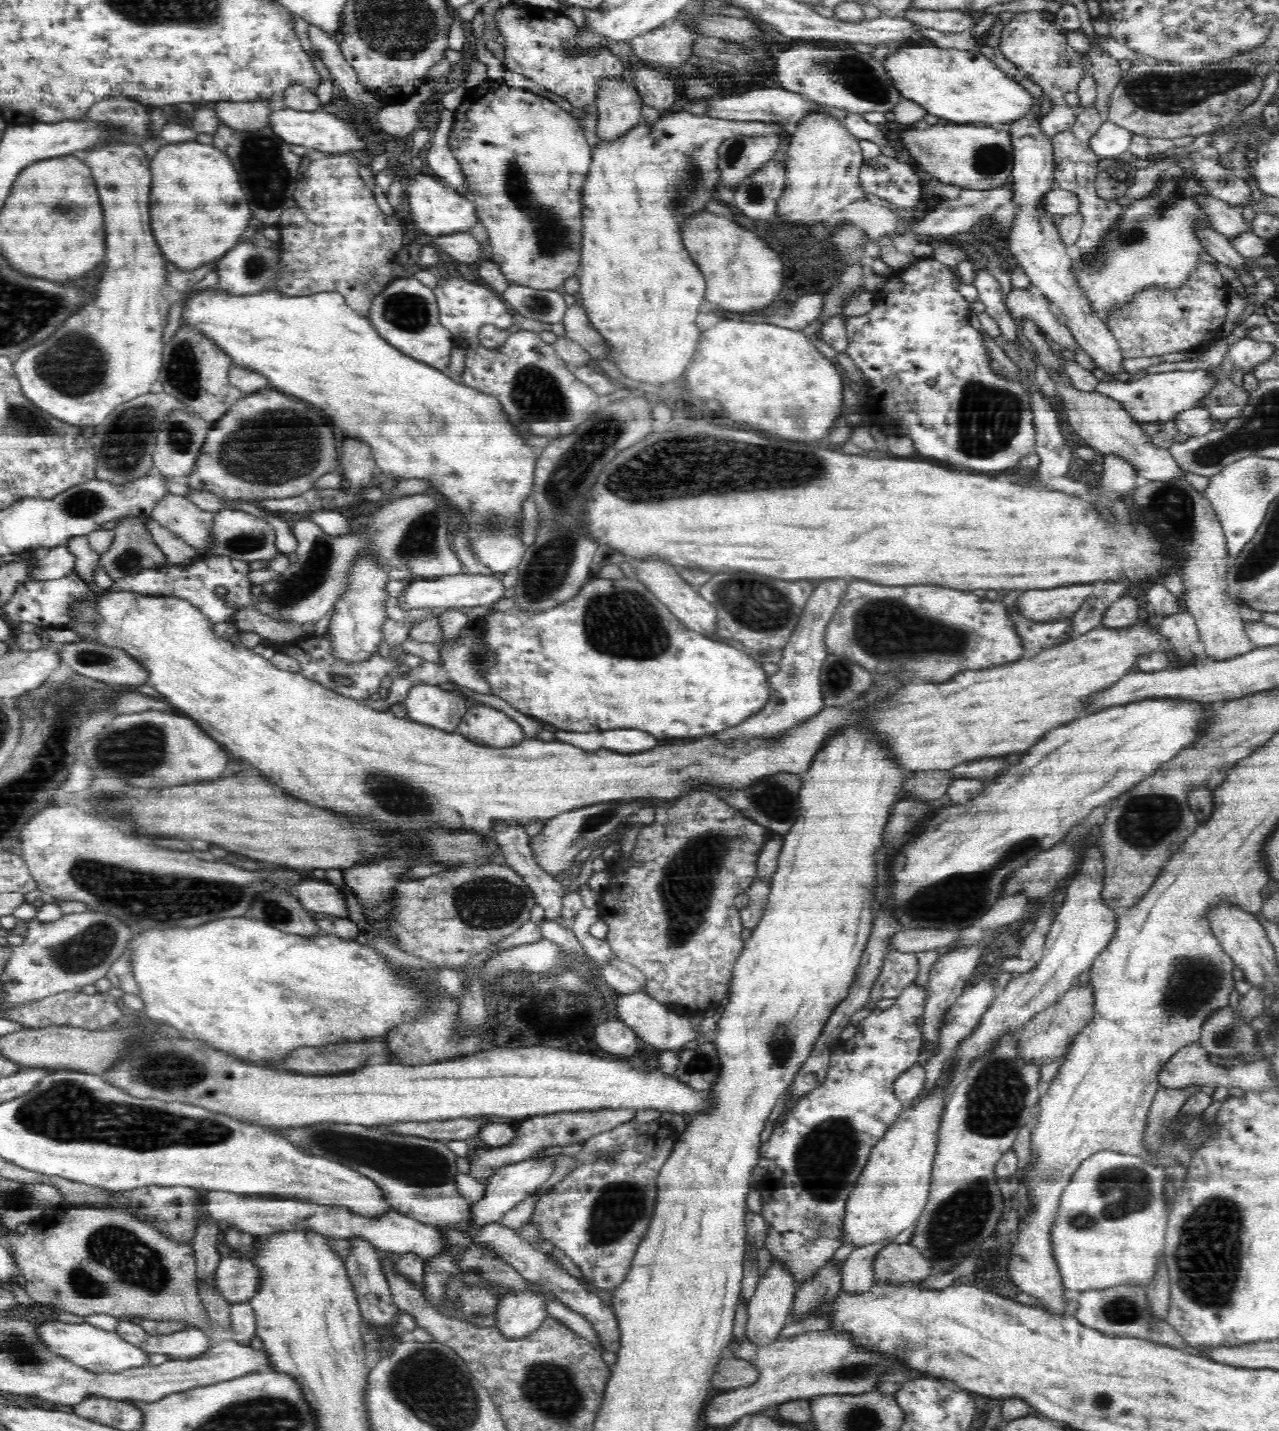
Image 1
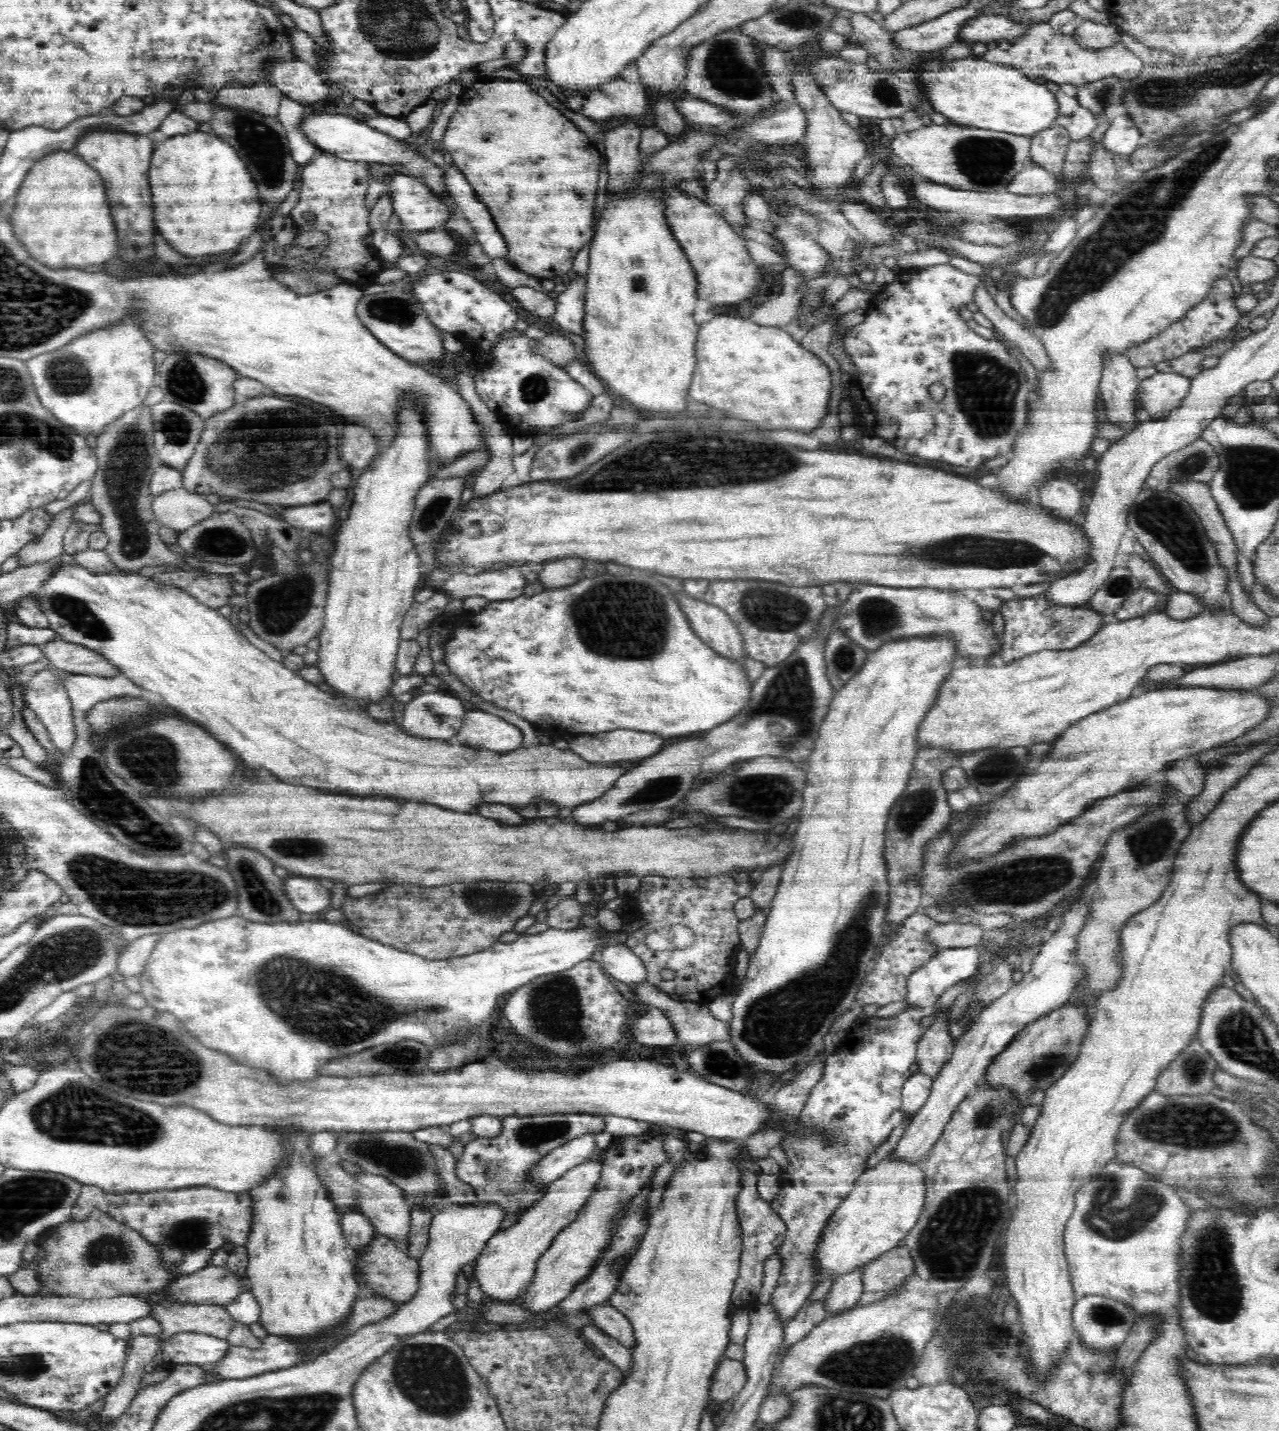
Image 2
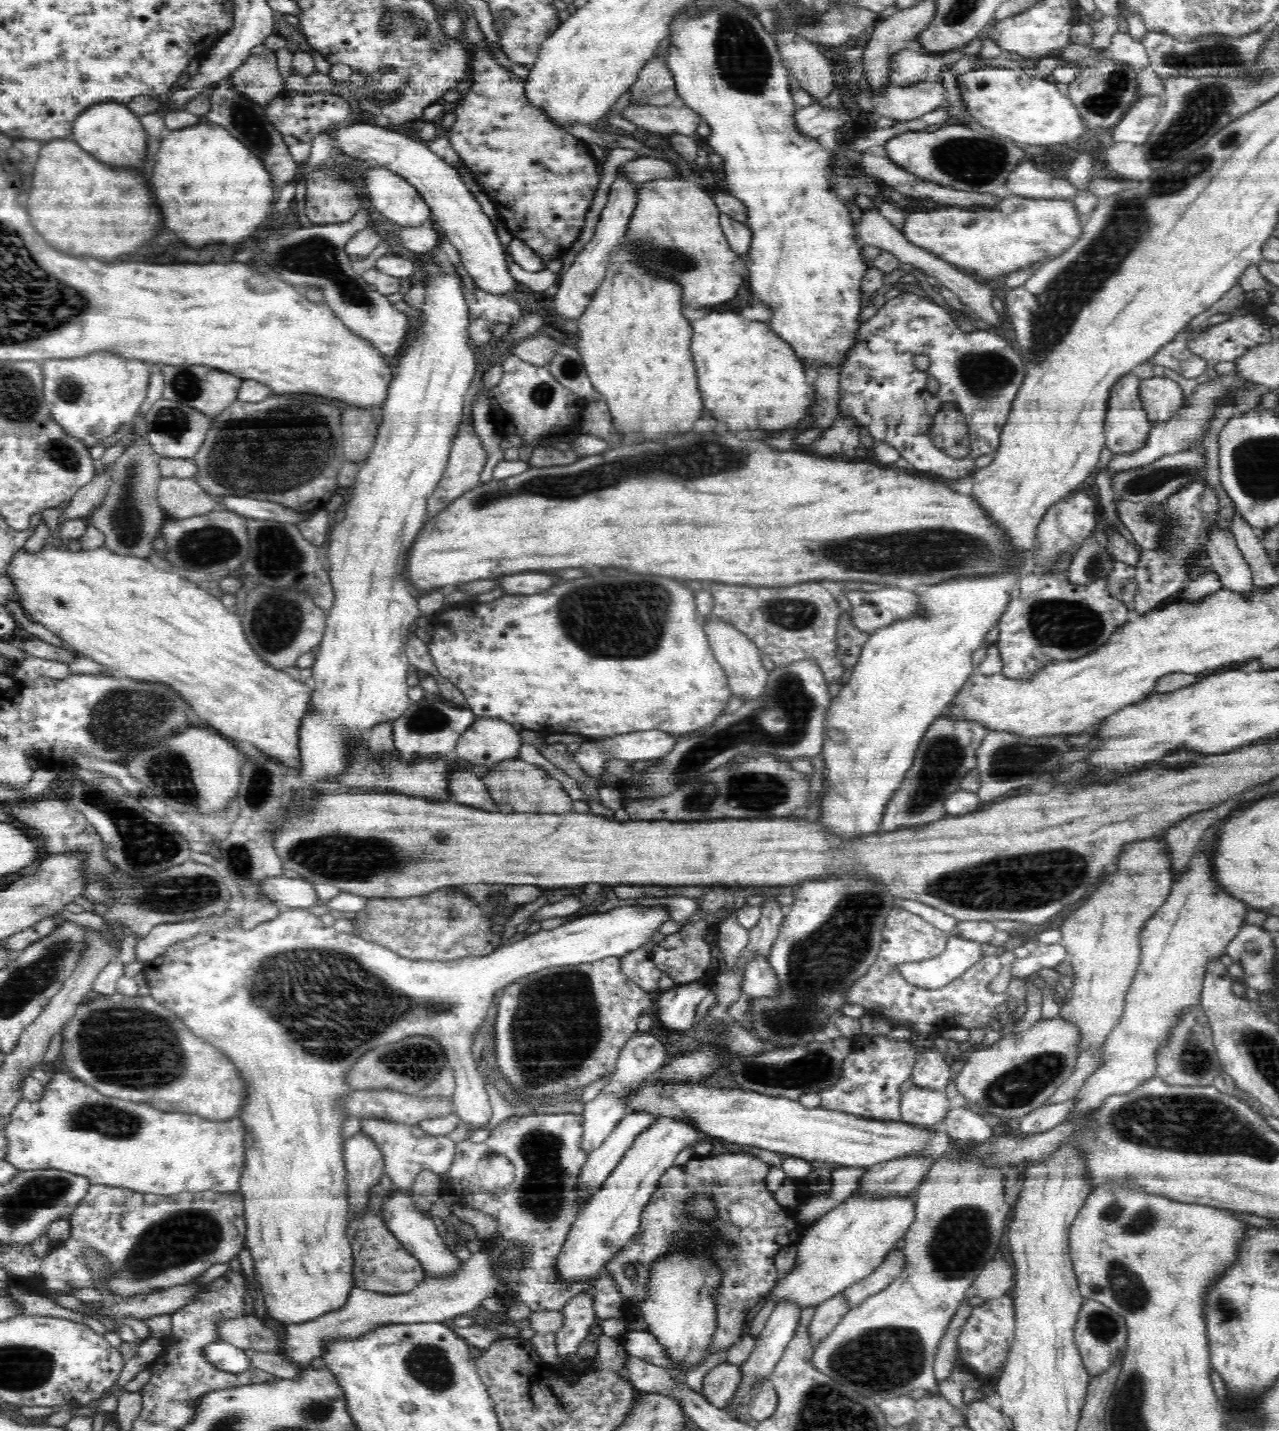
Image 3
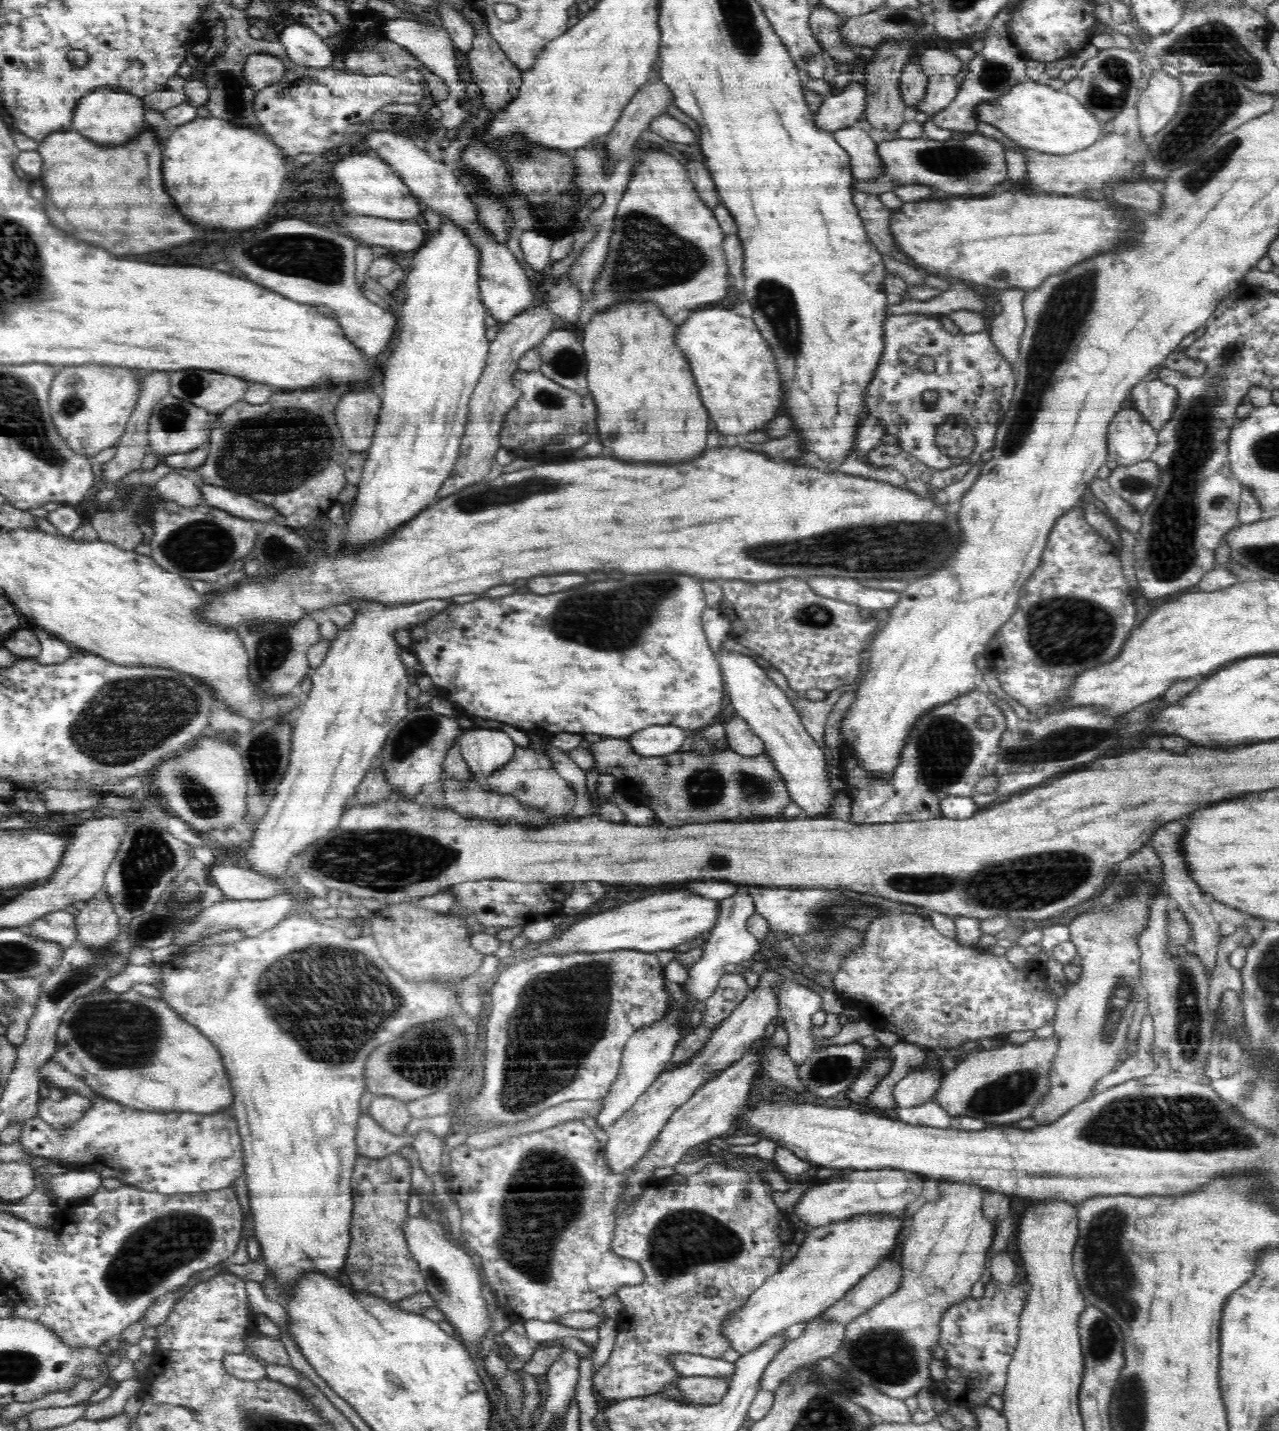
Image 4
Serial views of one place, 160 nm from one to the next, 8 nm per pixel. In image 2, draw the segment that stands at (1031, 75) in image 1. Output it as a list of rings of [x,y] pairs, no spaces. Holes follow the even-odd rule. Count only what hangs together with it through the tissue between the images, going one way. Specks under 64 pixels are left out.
[[[1036,22],[1031,24],[1026,32],[1010,44],[1010,50],[1004,54],[988,54],[980,56],[984,61],[991,61],[995,64],[1010,65],[1020,70],[1025,76],[1042,76],[1046,82],[1056,84],[1074,84],[1080,86],[1087,82],[1102,80],[1106,76],[1116,76],[1125,81],[1140,76],[1144,71],[1145,63],[1128,49],[1126,45],[1114,44],[1098,50],[1087,49],[1078,45],[1073,37],[1064,35],[1052,29],[1051,22]],[[1055,123],[1048,129],[1032,137],[1029,156],[1032,162],[1039,164],[1048,172],[1059,175],[1072,141],[1063,126]]]

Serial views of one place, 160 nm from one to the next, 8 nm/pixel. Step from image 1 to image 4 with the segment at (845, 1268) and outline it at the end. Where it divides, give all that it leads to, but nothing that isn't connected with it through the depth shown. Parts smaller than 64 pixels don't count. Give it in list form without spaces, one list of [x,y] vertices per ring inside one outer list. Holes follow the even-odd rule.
[[[821,1315],[812,1318],[808,1321],[800,1337],[787,1342],[784,1348],[781,1348],[780,1352],[777,1352],[776,1356],[773,1356],[773,1359],[764,1369],[763,1380],[760,1383],[759,1390],[775,1391],[779,1383],[799,1367],[814,1364],[815,1361],[821,1358],[834,1356],[840,1350],[842,1342],[844,1342],[844,1332],[845,1326],[842,1324],[827,1322],[827,1320],[821,1318]]]

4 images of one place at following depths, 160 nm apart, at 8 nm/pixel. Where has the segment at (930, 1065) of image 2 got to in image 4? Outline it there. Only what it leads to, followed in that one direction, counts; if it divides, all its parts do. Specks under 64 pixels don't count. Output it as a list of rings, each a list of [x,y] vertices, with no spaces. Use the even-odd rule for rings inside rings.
[[[924,1068],[910,1072],[892,1087],[896,1110],[932,1101],[946,1071]]]

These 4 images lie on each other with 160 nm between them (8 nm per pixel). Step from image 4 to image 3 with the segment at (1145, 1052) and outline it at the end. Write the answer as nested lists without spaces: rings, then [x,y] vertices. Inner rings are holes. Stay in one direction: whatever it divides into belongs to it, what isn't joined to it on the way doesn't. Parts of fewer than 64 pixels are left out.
[[[1062,1102],[1062,1104],[1050,1104],[1034,1110],[1023,1116],[1019,1121],[1018,1130],[1021,1135],[1033,1135],[1041,1132],[1048,1132],[1060,1124],[1068,1116],[1068,1108],[1073,1107],[1073,1102]]]

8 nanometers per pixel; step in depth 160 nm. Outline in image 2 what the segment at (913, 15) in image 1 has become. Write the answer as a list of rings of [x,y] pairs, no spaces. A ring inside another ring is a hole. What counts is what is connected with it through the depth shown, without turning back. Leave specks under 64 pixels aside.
[[[981,15],[966,21],[961,28],[961,39],[966,42],[998,43],[1005,45],[1020,38],[1029,26],[1016,24],[1009,16]]]

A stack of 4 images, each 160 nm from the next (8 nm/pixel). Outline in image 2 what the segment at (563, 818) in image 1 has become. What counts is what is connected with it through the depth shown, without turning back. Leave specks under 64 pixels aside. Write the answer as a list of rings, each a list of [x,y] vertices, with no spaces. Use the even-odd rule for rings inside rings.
[[[829,592],[827,608],[821,614],[812,636],[800,640],[796,650],[780,664],[766,668],[751,686],[751,698],[734,720],[718,724],[712,728],[712,732],[706,732],[704,738],[680,740],[656,756],[644,760],[640,766],[616,780],[616,788],[612,788],[612,792],[606,792],[602,798],[588,804],[574,807],[569,820],[574,820],[572,823],[576,823],[576,826],[598,826],[598,822],[602,824],[604,820],[618,820],[634,812],[676,806],[692,788],[696,776],[712,770],[725,770],[738,760],[773,757],[797,764],[807,760],[816,746],[820,725],[835,695],[824,660],[827,638],[838,611],[833,604],[833,595],[835,592]]]

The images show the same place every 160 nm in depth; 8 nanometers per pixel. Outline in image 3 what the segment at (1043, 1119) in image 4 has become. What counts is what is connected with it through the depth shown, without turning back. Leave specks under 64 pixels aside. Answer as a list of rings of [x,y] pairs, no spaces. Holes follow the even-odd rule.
[[[1158,840],[1128,844],[1124,846],[1122,856],[1118,856],[1116,860],[1120,872],[1112,876],[1106,875],[1102,886],[1099,886],[1086,902],[1081,902],[1070,910],[1069,917],[1064,919],[1060,926],[1062,933],[1060,943],[1066,949],[1068,960],[1071,961],[1074,969],[1074,986],[1071,989],[1071,999],[1060,1004],[1059,1016],[1080,1029],[1080,1033],[1083,1034],[1082,1042],[1079,1044],[1080,1051],[1100,1050],[1100,1044],[1108,1039],[1109,1034],[1121,1020],[1125,997],[1136,977],[1141,961],[1140,930],[1144,928],[1148,918],[1154,912],[1158,912],[1158,908],[1166,902],[1174,882],[1171,855],[1167,852],[1166,840],[1164,844]]]

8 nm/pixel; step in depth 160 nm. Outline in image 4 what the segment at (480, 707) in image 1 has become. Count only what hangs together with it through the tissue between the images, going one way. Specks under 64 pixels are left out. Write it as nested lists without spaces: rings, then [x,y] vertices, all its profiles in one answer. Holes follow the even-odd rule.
[[[476,728],[460,736],[461,756],[469,771],[476,777],[485,778],[512,760],[517,745],[500,729]]]

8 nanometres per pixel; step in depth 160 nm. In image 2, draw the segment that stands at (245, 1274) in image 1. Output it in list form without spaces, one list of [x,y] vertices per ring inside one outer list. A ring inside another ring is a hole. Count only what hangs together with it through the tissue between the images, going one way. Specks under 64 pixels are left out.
[[[208,1265],[194,1274],[180,1277],[168,1288],[167,1296],[180,1304],[213,1304],[226,1306],[244,1289],[247,1281],[225,1266]]]

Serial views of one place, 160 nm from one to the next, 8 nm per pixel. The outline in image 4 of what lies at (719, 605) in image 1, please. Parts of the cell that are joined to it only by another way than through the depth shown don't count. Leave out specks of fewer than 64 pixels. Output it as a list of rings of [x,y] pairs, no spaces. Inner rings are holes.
[[[804,578],[766,583],[716,581],[723,593],[720,610],[732,622],[730,636],[782,672],[792,690],[799,694],[810,688],[829,692],[858,678],[862,652],[876,625],[856,605],[816,594]]]

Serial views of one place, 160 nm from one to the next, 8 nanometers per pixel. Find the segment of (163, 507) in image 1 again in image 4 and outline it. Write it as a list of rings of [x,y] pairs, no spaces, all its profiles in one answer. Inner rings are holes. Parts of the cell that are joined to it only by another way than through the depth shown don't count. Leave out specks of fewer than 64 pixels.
[[[170,472],[160,478],[155,485],[154,491],[158,495],[158,499],[166,502],[176,502],[180,507],[194,508],[200,506],[200,502],[204,499],[200,495],[200,488],[196,487],[193,480],[189,476],[182,476],[178,472]]]

